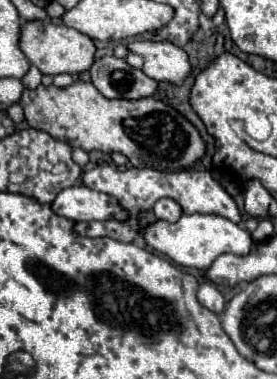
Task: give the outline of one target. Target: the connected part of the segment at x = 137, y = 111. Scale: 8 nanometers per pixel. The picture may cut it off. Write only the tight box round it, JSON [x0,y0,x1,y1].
[20,81,204,169]

